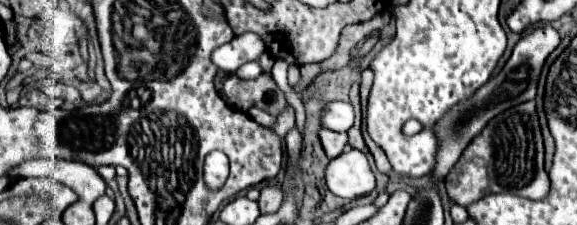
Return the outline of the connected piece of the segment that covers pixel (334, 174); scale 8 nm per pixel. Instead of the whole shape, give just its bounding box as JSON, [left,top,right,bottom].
[324,149,376,199]

